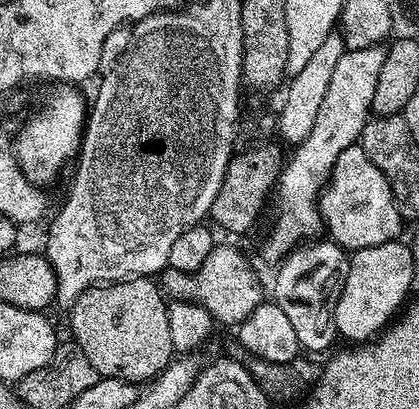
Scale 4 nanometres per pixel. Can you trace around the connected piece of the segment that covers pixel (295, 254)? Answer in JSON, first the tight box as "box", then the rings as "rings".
{"box":[273,239,349,353],"rings":[[[329,239],[311,240],[305,247],[294,249],[277,266],[273,300],[291,321],[298,344],[305,352],[307,349],[310,353],[322,353],[336,341],[338,328],[334,312],[349,266],[347,250]]]}

